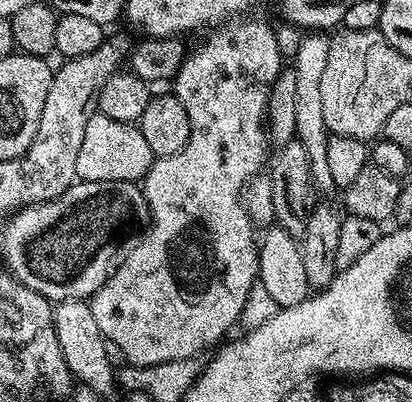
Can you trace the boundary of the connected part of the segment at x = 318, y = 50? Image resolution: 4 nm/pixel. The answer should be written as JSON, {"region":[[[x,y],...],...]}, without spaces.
{"region":[[[317,30],[310,31],[302,35],[298,52],[291,57],[291,67],[296,75],[295,138],[303,142],[311,157],[312,187],[321,192],[334,191],[337,188],[335,178],[331,178],[331,166],[327,162],[327,146],[331,133],[326,119],[323,118],[323,74],[327,67],[330,43],[328,35]]]}

